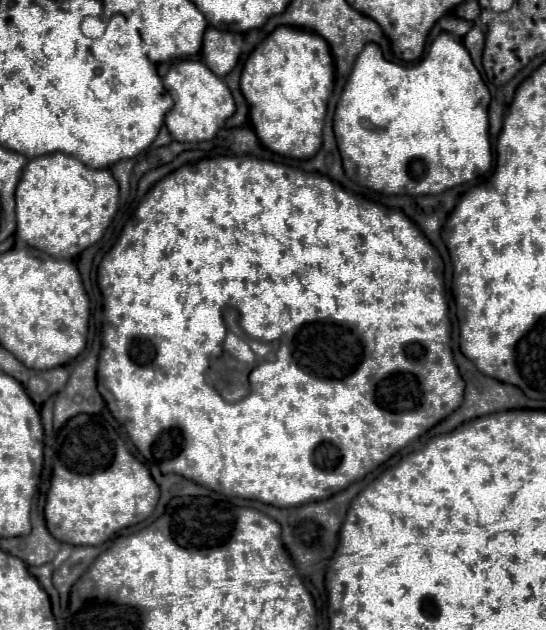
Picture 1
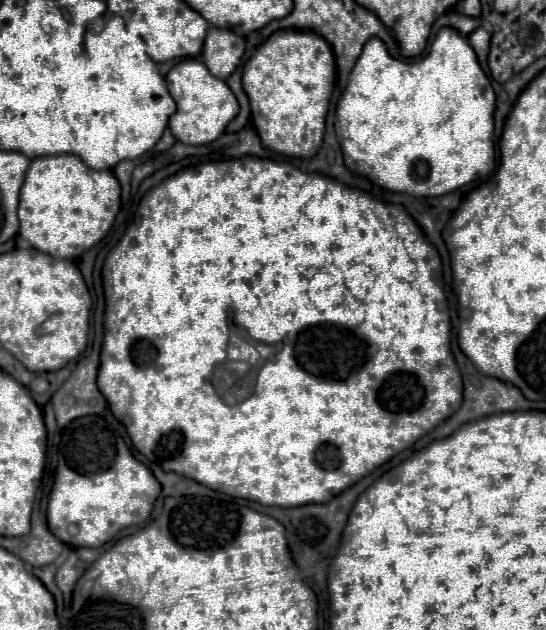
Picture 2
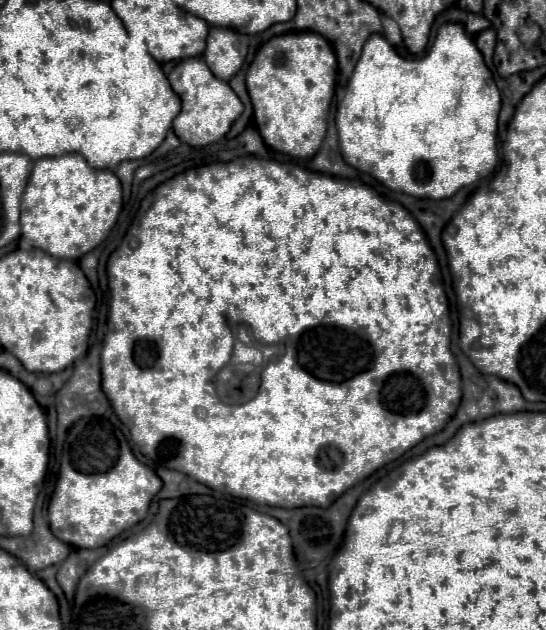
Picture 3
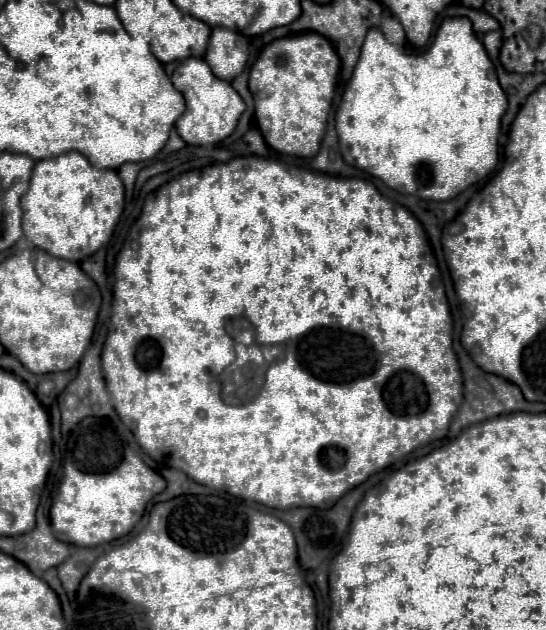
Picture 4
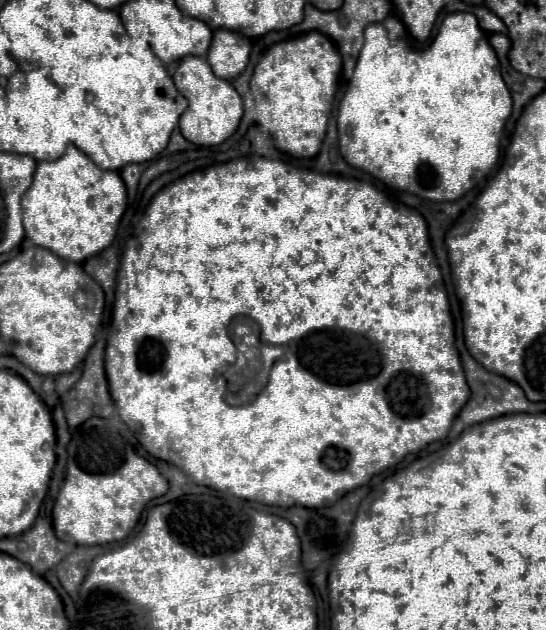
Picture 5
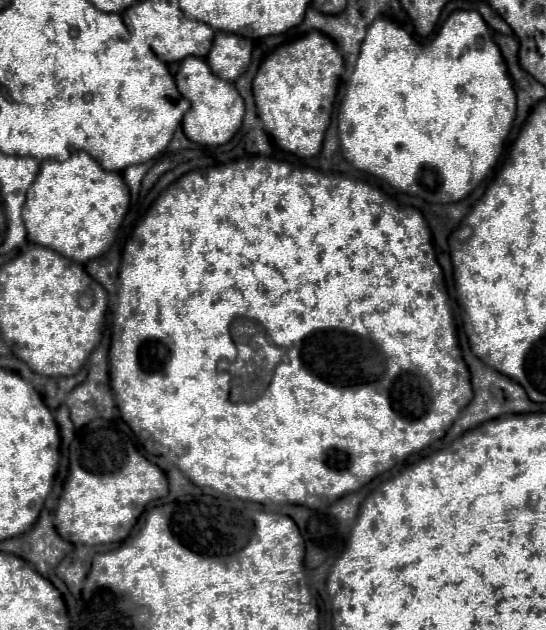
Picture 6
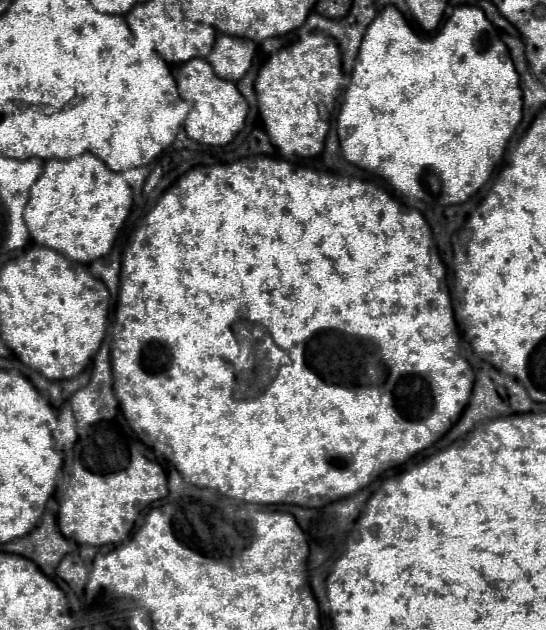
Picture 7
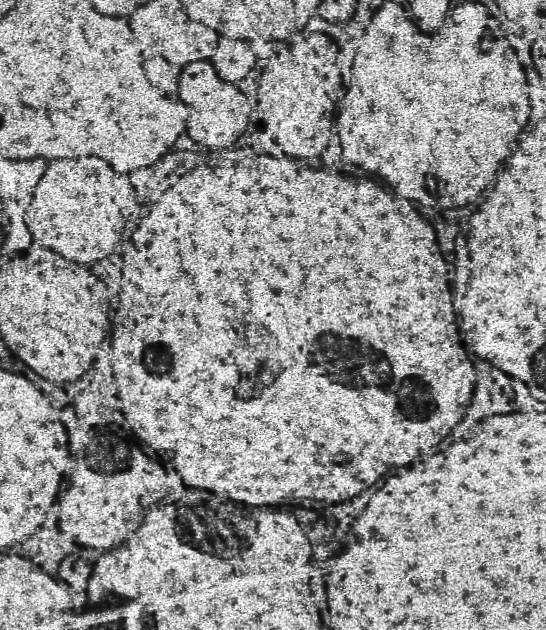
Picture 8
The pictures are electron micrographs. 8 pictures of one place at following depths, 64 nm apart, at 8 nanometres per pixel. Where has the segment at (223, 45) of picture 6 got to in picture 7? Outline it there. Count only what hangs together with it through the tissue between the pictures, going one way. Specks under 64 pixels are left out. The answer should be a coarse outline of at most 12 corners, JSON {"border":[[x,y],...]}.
{"border":[[218,34],[208,60],[236,82],[250,68],[252,40]]}

